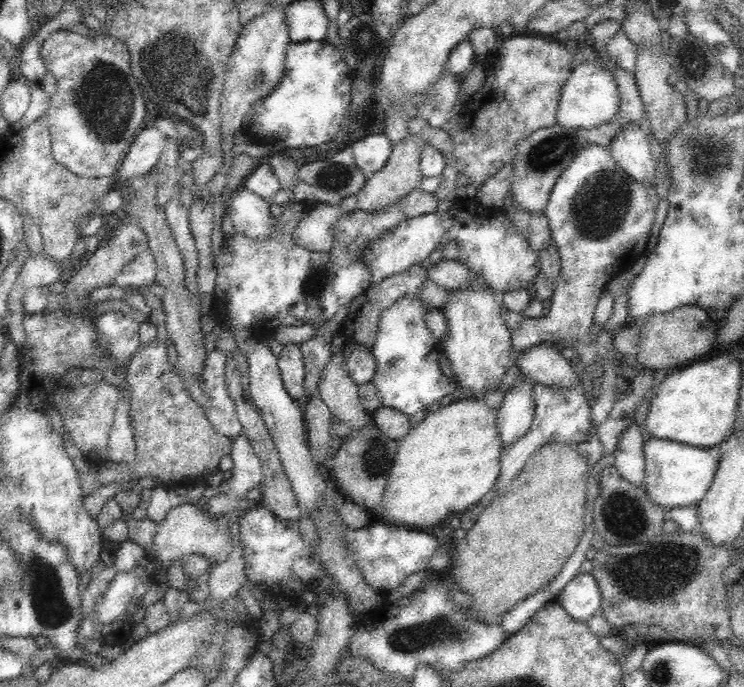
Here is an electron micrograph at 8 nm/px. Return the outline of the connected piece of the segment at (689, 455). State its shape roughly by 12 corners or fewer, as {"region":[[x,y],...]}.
{"region":[[650,437],[642,486],[664,510],[697,507],[718,458]]}

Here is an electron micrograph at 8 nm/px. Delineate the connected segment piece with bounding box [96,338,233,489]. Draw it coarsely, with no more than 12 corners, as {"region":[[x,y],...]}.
{"region":[[167,343],[127,364],[134,460],[101,486],[152,478],[193,488],[233,441],[218,433]]}

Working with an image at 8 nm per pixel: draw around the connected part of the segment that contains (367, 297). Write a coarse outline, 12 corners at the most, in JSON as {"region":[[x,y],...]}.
{"region":[[414,264],[370,284],[349,304],[340,334],[370,349],[382,312],[418,297],[427,270]]}

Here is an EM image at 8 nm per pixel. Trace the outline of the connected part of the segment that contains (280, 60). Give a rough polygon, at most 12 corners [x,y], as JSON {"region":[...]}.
{"region":[[285,8],[239,33],[221,92],[221,138],[286,72]]}

